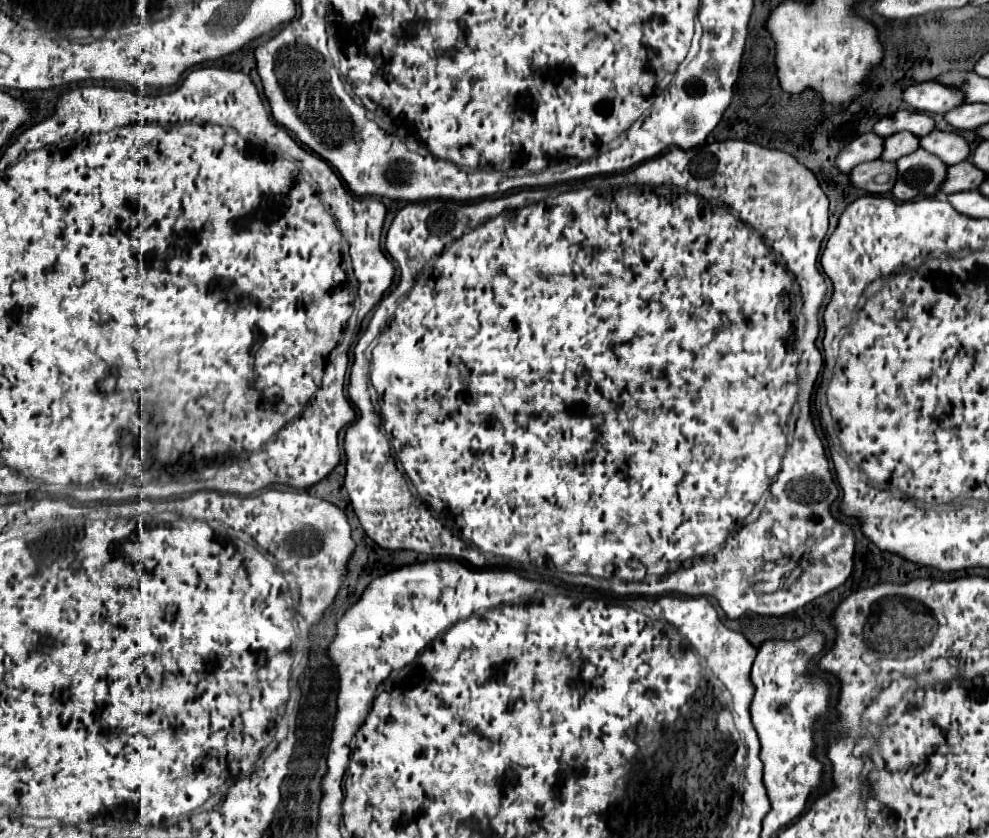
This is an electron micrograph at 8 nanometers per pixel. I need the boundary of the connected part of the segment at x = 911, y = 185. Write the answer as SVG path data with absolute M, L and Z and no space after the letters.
M920 147L914 153L898 159L896 165L898 181L892 189L896 199L912 201L918 197L936 197L940 193L940 181L944 181L944 173L948 169L940 157Z

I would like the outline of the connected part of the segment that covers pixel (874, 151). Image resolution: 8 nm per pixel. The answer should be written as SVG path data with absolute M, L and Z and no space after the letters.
M864 133L864 135L856 137L840 151L840 155L836 159L838 169L842 173L850 173L860 163L880 159L882 143L884 143L884 137L876 137L876 133Z

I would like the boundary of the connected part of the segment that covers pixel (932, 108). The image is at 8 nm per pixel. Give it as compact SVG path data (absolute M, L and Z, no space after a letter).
M932 81L908 87L904 91L904 101L918 111L948 113L948 109L964 103L964 93L960 93L960 89L952 89L950 85L938 85Z

